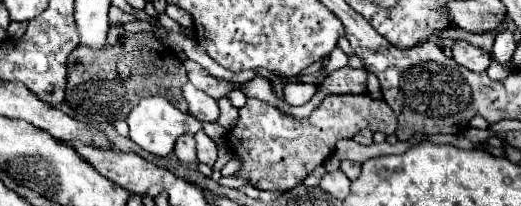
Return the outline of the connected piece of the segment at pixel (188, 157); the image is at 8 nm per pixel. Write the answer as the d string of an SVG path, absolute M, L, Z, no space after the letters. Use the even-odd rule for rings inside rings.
M194 134L180 136L180 138L176 140L174 154L176 154L184 164L194 164L194 162L196 162L196 142L194 142Z

